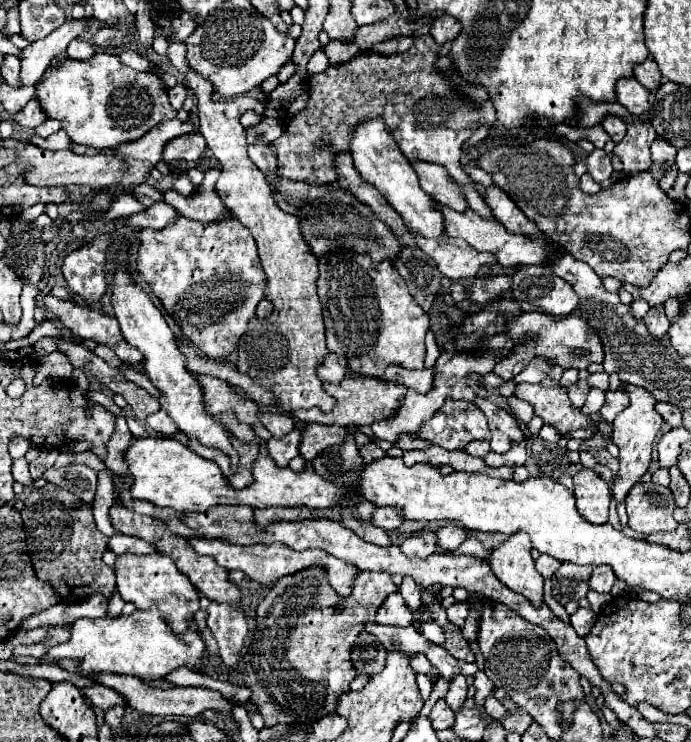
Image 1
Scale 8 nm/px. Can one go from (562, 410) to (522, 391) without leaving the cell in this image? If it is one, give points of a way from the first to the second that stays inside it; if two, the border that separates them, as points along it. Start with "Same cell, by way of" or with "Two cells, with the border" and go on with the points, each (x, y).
Same cell, by way of (540, 400)

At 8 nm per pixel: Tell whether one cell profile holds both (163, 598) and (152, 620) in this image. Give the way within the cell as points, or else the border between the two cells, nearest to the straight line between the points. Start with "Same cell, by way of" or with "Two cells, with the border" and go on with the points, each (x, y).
Two cells, with the border (137, 609), (148, 611), (150, 608), (158, 607), (177, 637), (184, 635), (192, 619)

